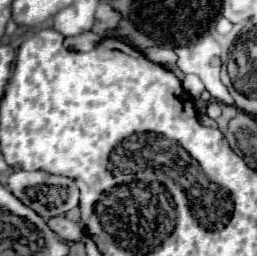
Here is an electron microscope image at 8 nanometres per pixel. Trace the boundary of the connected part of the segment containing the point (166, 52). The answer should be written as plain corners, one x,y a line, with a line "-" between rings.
152,48
152,50
146,50
146,56
156,64
174,64
178,60
178,56
174,54
174,50
170,48

